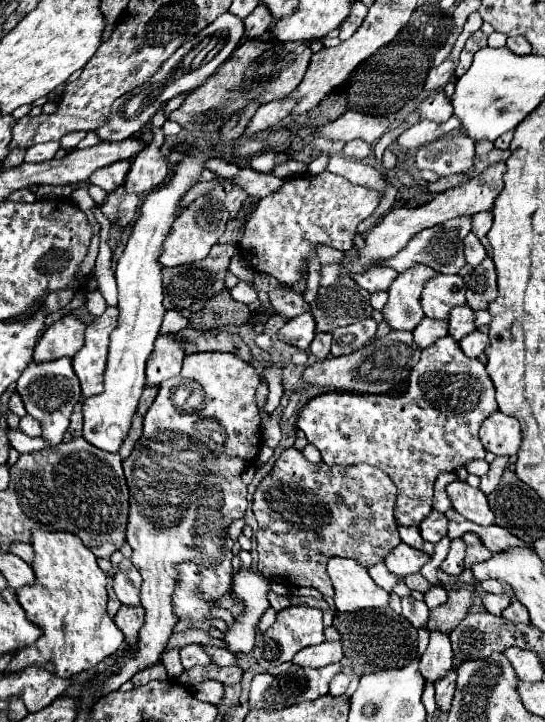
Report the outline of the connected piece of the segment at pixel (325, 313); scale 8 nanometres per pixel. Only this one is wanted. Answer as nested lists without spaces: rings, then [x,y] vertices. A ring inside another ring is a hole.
[[[341,277],[331,287],[319,287],[317,299],[311,303],[309,313],[317,323],[317,331],[333,333],[337,327],[371,317],[371,293],[361,289],[351,277]]]

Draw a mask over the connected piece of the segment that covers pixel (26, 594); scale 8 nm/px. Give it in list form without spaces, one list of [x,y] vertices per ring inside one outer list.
[[[33,529],[31,537],[35,583],[17,591],[17,599],[27,619],[43,629],[43,635],[29,647],[17,651],[9,663],[7,673],[31,667],[35,663],[51,661],[55,675],[69,679],[75,673],[99,665],[103,659],[123,647],[125,637],[113,619],[107,615],[107,575],[99,569],[97,557],[83,545],[79,537],[67,531]]]

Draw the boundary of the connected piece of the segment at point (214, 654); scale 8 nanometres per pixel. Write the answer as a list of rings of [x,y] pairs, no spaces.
[[[204,646],[204,647],[206,653],[212,657],[214,664],[216,664],[217,666],[219,667],[231,665],[237,666],[239,658],[229,653],[229,651],[217,648],[215,646]]]

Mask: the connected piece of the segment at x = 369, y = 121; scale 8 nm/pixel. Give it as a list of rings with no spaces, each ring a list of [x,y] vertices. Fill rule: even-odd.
[[[347,111],[339,119],[321,127],[321,135],[333,141],[351,141],[363,139],[373,145],[387,129],[391,121],[387,117],[373,117],[359,111]]]

